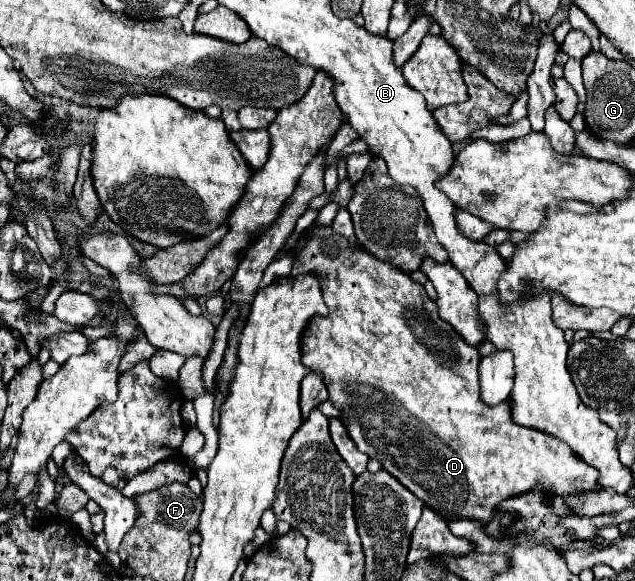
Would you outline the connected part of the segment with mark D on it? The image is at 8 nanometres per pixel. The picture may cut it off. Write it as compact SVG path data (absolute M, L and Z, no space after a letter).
M311 225L311 227L307 227L307 231L309 231L309 235L295 249L295 263L291 267L291 273L293 273L293 277L301 271L309 273L309 269L313 269L313 273L325 273L325 285L321 285L321 289L323 289L323 297L325 297L325 305L329 307L329 313L325 317L313 317L313 321L309 321L309 329L305 331L305 337L301 337L301 359L307 369L311 369L313 373L323 377L325 387L329 391L329 401L341 411L343 425L347 427L351 439L363 453L367 453L371 459L375 457L387 473L391 473L401 485L405 485L411 493L415 493L429 509L433 509L433 511L437 511L437 515L445 517L445 521L453 521L453 519L461 517L461 519L477 519L481 523L489 523L495 517L497 505L501 501L505 501L513 495L525 493L539 485L545 491L555 495L553 513L557 517L569 517L571 511L563 503L561 495L581 493L581 491L599 491L597 469L593 469L591 465L585 465L565 443L561 443L555 437L549 437L547 433L541 433L537 429L513 425L509 403L489 407L481 401L479 381L477 381L477 367L479 367L481 355L475 347L467 345L463 341L463 337L459 333L455 333L447 321L443 321L437 315L437 305L427 297L423 285L415 283L409 277L409 273L403 273L401 269L397 269L393 265L385 265L383 261L377 261L377 257L373 257L365 249L349 249L349 243L345 241L345 237L337 237L337 233L333 233L333 227Z

